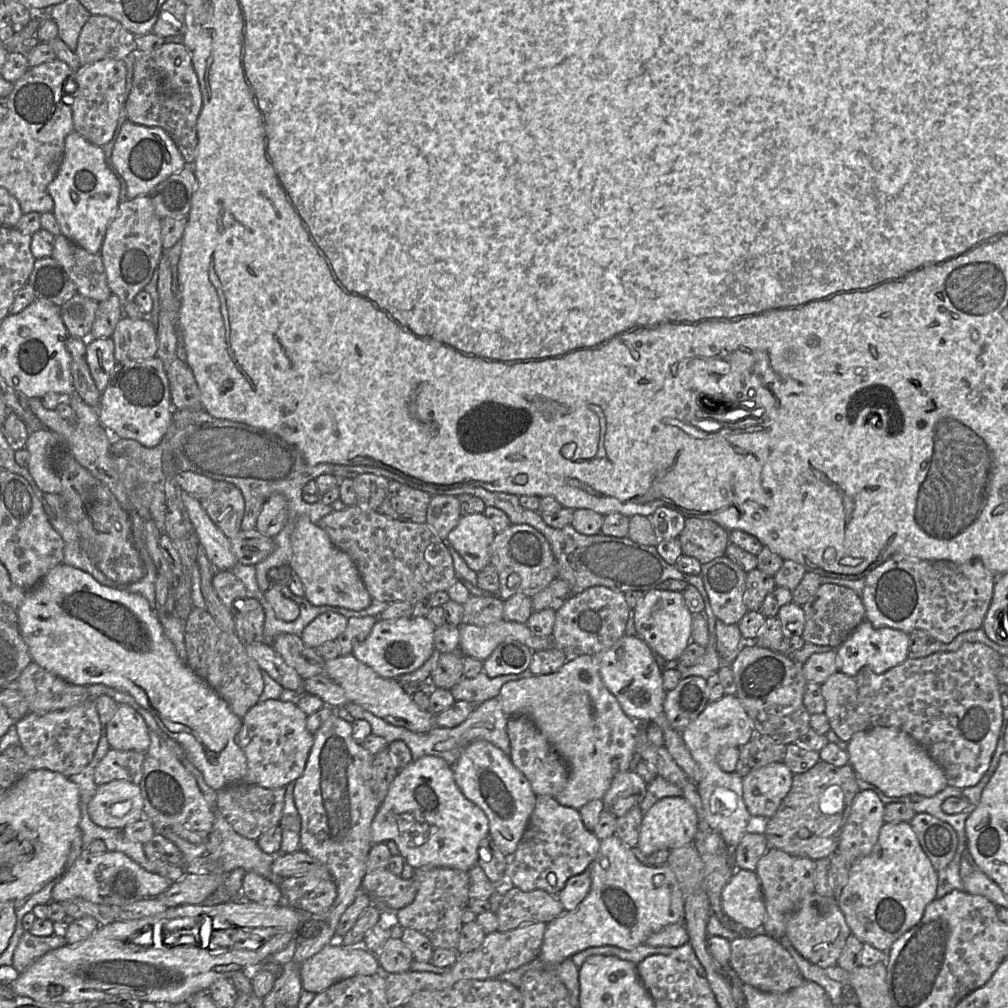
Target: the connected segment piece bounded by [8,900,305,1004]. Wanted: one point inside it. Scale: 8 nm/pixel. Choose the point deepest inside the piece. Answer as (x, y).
(107, 964)

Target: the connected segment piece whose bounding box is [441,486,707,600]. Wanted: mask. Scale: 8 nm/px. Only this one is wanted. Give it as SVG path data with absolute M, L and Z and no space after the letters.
M466 486L446 490L443 495L459 496L470 494L483 500L487 506L496 507L507 514L511 524L528 524L541 532L549 541L557 569L557 578L569 584L572 595L578 595L593 586L605 586L615 592L629 591L648 592L657 585L668 580L684 580L696 587L703 600L707 600L707 592L701 575L685 574L675 564L667 563L658 553L656 546L641 545L627 537L607 536L602 533L584 535L571 524L556 529L545 523L539 511L532 511L521 506L519 497L503 492L491 492L481 487Z

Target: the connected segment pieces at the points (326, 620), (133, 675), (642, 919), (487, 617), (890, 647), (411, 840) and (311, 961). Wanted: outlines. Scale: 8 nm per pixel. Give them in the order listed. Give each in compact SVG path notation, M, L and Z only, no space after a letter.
M335 612L318 615L302 631L300 638L304 645L316 649L327 641L336 640L342 634L348 618Z
M60 564L51 569L33 589L26 592L24 601L18 611L18 627L24 642L28 646L31 661L49 673L74 685L89 686L92 684L103 684L131 695L140 706L153 716L162 732L181 746L187 759L202 773L206 784L214 791L219 791L233 784L248 782L247 759L237 744L237 734L242 727L242 718L237 716L202 678L181 661L173 643L164 634L162 624L156 613L152 611L148 601L143 596L102 585L90 574L71 566Z
M616 834L600 840L599 851L588 869L592 880L588 895L575 910L564 912L547 924L539 954L539 958L547 964L559 964L590 947L611 945L632 950L645 944L650 935L664 927L684 923L686 896L672 869L667 864L649 866L641 863Z
M471 595L463 604L462 623L486 626L504 619L504 601L498 595Z
M864 620L836 649L836 653L839 672L855 676L862 667L867 666L876 674L883 674L908 658L909 635L890 627L876 628Z
M436 756L421 757L397 773L370 829L372 845L393 840L414 869L446 867L468 872L478 865L478 848L488 836L486 814L461 792L452 766Z
M334 942L301 964L299 972L303 990L317 994L340 980L379 973L379 964L363 944L343 946Z

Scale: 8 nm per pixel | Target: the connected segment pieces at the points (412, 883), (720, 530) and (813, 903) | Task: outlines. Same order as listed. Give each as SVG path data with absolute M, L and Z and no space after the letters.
M381 868L366 872L360 890L367 893L372 903L379 908L399 910L413 902L418 884L413 877L402 879L391 873L388 868Z
M688 517L678 539L682 554L696 558L706 564L725 555L729 531L709 519Z
M816 892L802 900L788 920L785 932L785 937L793 948L808 962L820 968L836 965L849 935L851 930L837 899L822 896Z

